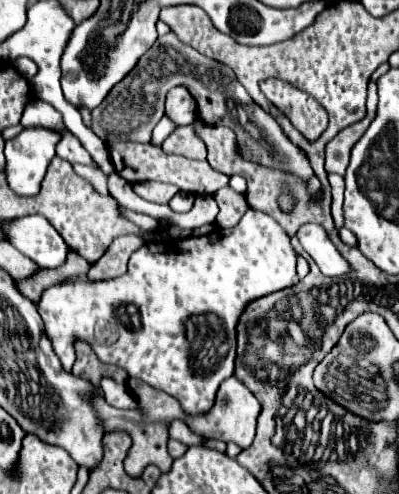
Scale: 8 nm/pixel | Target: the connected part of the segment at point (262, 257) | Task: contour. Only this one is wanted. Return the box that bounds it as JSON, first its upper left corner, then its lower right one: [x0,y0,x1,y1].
[37,210,297,416]

